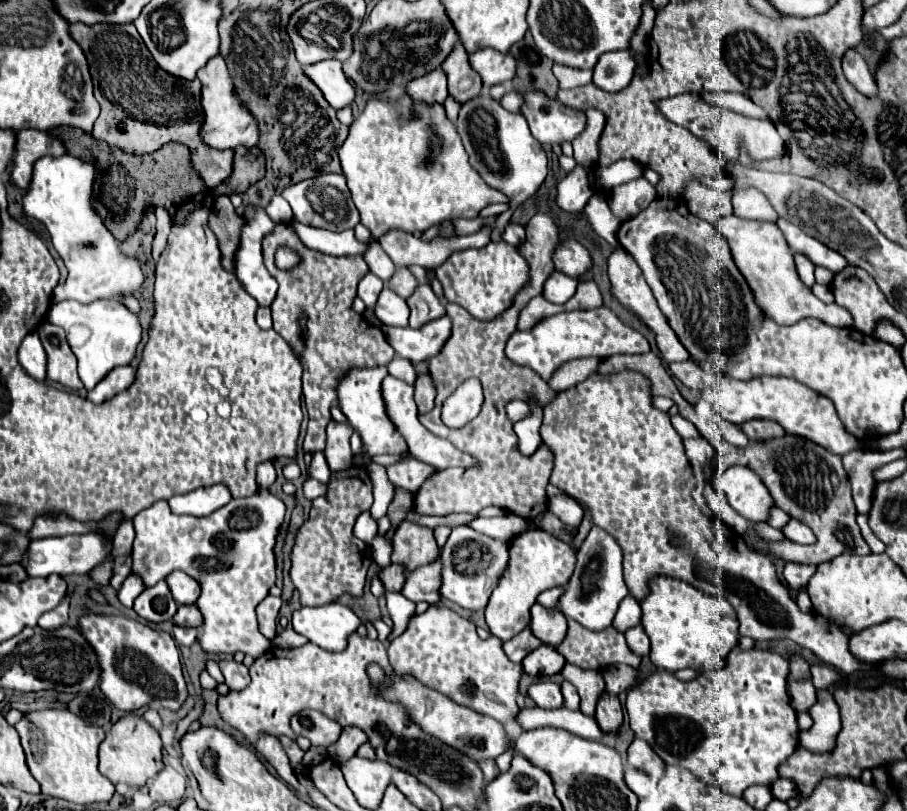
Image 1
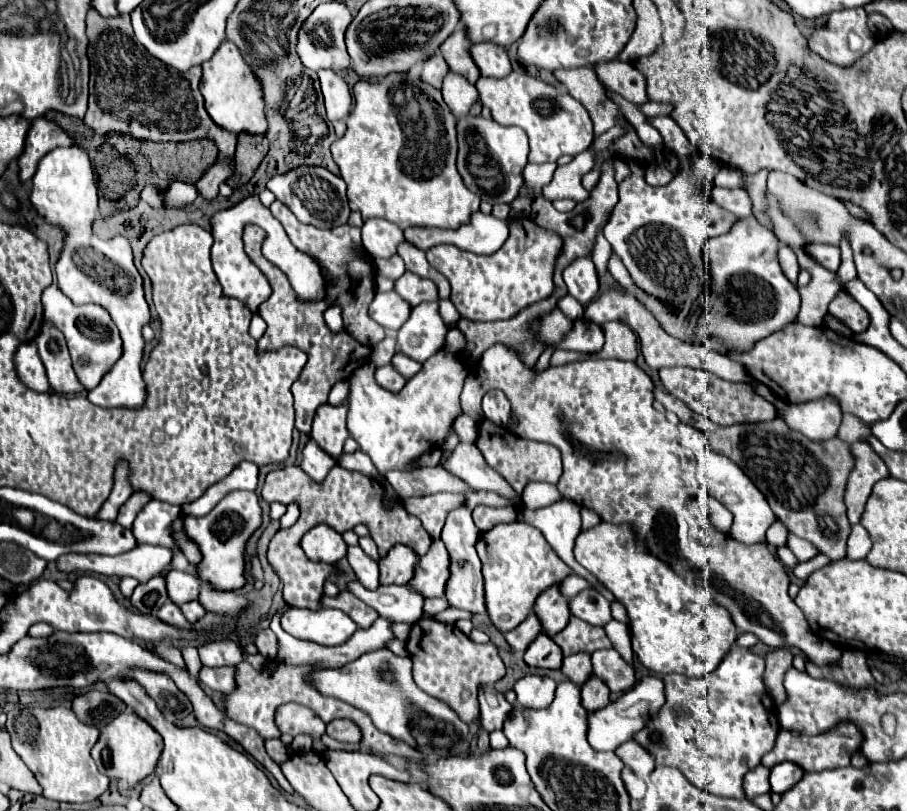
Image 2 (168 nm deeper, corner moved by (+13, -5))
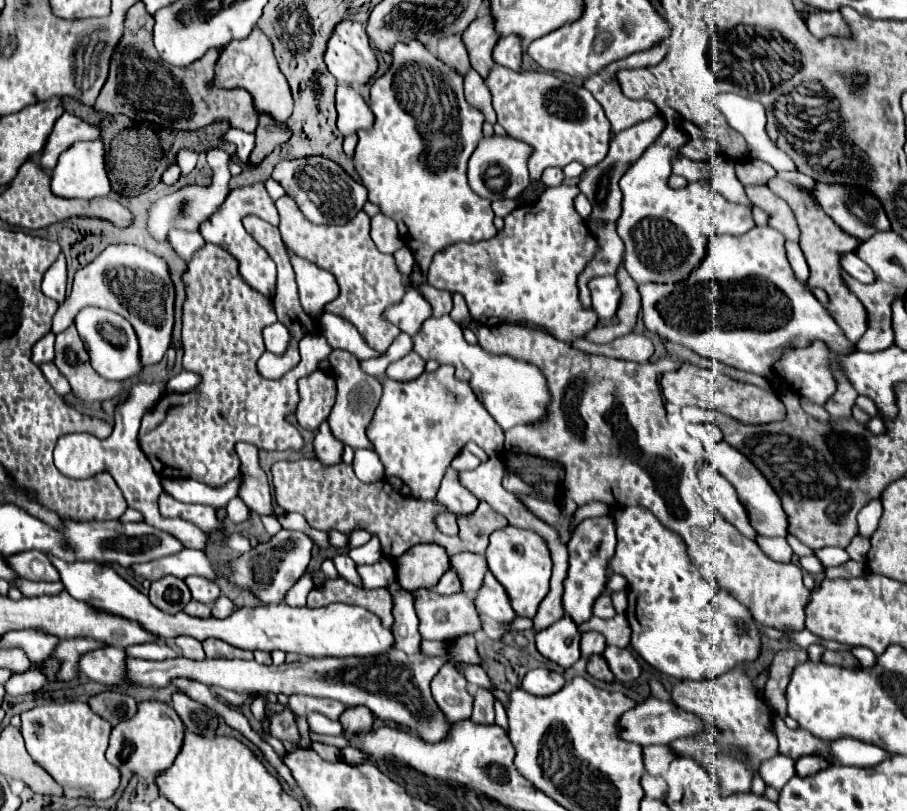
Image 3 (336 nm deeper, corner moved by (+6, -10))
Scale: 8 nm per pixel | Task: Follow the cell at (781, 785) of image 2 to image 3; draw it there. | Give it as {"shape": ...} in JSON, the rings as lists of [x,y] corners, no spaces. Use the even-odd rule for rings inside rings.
{"shape":[[[802,756],[796,760],[796,774],[798,776],[810,776],[812,772],[818,772],[820,768],[826,768],[828,762],[822,756]]]}

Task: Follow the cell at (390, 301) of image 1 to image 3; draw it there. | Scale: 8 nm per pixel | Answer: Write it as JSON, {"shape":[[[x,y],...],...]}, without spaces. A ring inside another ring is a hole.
{"shape":[[[410,288],[406,292],[404,300],[400,304],[394,304],[392,308],[388,308],[388,312],[384,312],[384,316],[388,320],[392,320],[402,332],[414,336],[422,328],[424,320],[428,320],[432,316],[432,306],[418,290]]]}

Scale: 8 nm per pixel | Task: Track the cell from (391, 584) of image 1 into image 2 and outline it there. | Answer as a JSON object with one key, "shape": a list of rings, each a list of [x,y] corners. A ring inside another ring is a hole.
{"shape":[[[395,545],[387,557],[379,561],[379,583],[381,585],[405,585],[413,577],[417,555],[405,545]]]}

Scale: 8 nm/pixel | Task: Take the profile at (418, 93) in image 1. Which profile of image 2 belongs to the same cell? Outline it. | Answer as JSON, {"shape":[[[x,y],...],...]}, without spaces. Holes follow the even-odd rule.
{"shape":[[[433,55],[433,59],[427,59],[425,65],[423,65],[423,71],[421,71],[421,81],[435,87],[435,89],[441,89],[441,81],[443,77],[449,73],[449,67],[447,63],[441,59],[441,55]]]}

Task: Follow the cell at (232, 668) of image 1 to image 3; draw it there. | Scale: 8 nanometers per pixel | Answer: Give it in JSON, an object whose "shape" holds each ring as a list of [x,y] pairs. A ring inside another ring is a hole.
{"shape":[[[216,638],[204,640],[202,646],[204,646],[204,652],[206,652],[208,658],[242,658],[242,660],[252,660],[254,658],[252,650],[242,650],[242,648],[230,646],[222,640],[216,640]]]}

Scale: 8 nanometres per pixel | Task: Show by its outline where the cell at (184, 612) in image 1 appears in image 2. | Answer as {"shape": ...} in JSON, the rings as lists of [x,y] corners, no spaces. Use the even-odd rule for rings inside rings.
{"shape":[[[197,601],[183,603],[183,605],[181,605],[181,611],[183,611],[183,615],[185,615],[185,619],[187,619],[189,623],[195,623],[197,619],[201,619],[201,617],[205,615],[205,609],[203,609]]]}

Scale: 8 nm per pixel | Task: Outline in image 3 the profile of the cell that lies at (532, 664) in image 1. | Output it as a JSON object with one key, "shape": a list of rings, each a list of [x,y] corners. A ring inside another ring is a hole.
{"shape":[[[566,614],[536,634],[536,646],[548,660],[570,668],[580,658],[580,630]]]}

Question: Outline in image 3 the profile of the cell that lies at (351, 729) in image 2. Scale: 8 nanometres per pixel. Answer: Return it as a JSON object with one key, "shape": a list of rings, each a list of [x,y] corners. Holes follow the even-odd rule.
{"shape":[[[352,706],[340,714],[340,722],[346,732],[368,732],[372,730],[374,714],[366,706]]]}

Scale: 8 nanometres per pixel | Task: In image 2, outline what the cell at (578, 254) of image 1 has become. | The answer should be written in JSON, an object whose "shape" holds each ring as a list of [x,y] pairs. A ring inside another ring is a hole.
{"shape":[[[579,257],[563,269],[563,281],[569,295],[573,295],[581,305],[587,305],[599,293],[599,279],[595,265],[589,257]]]}

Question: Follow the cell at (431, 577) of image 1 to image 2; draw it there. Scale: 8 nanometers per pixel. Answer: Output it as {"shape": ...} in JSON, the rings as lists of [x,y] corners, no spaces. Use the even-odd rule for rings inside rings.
{"shape":[[[435,539],[429,551],[417,561],[415,575],[407,583],[413,591],[423,595],[425,599],[443,597],[445,595],[445,579],[449,569],[449,553],[441,539]]]}

